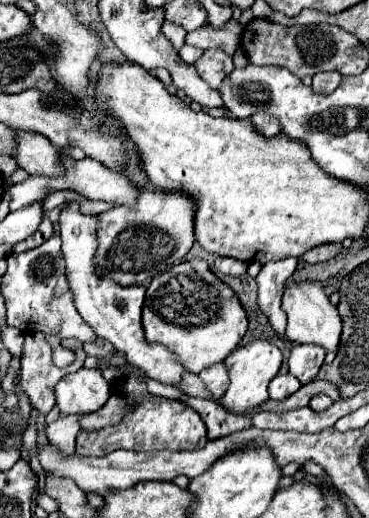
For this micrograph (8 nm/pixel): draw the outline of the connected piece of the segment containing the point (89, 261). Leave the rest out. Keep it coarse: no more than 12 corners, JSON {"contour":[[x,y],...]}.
{"contour":[[61,207],[73,305],[127,363],[175,383],[185,371],[141,329],[145,287],[95,275],[97,215]]}

